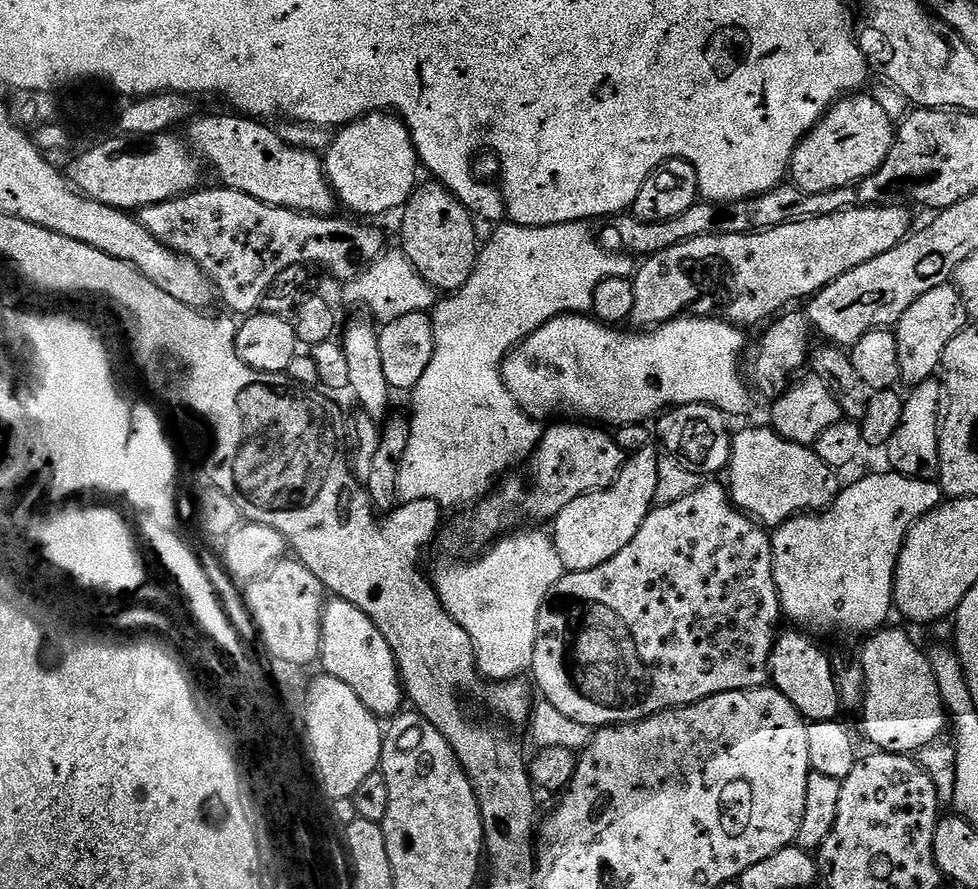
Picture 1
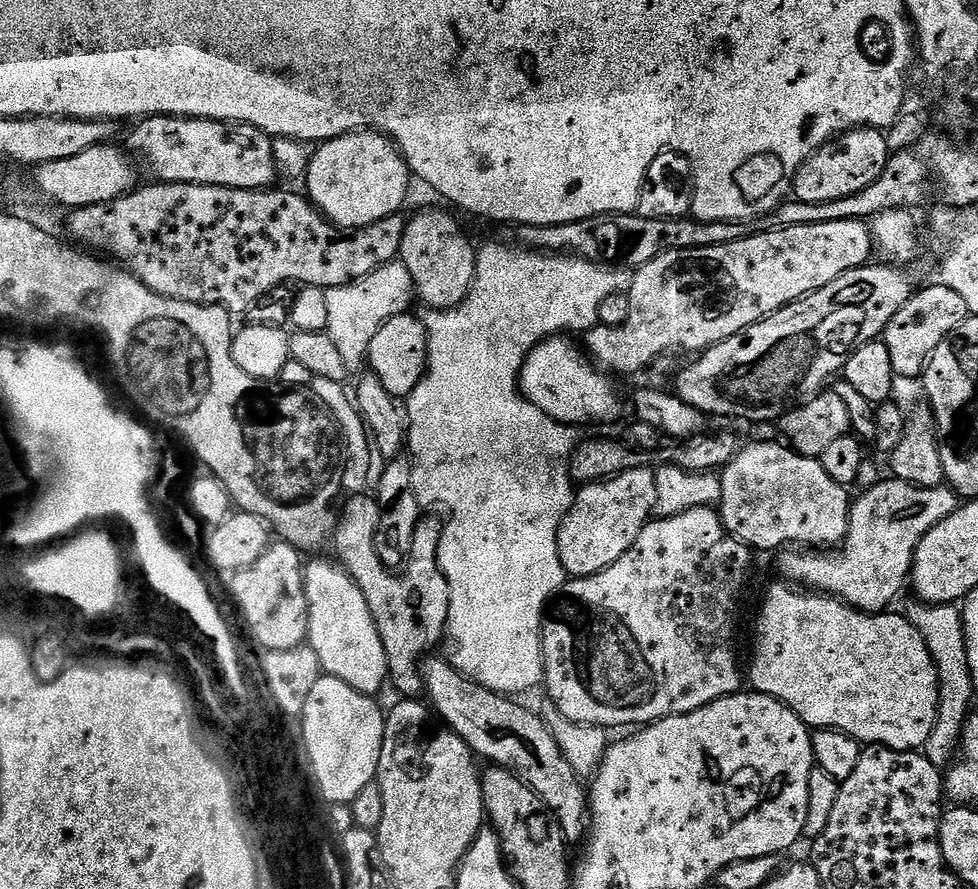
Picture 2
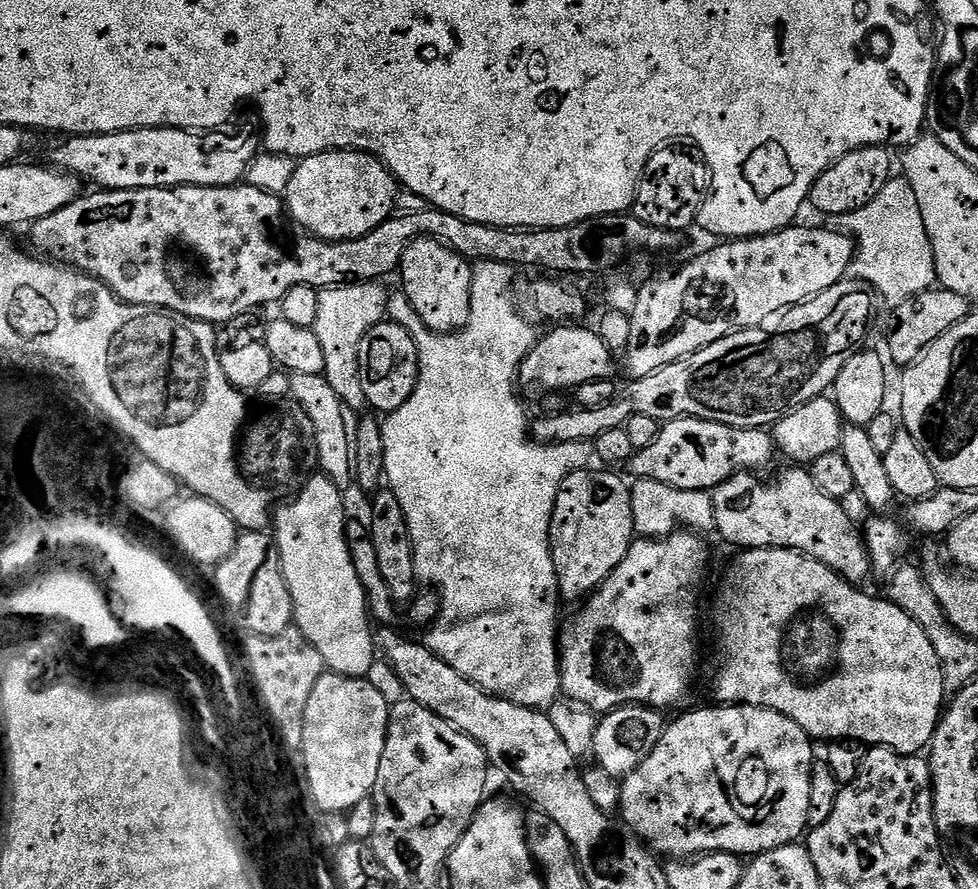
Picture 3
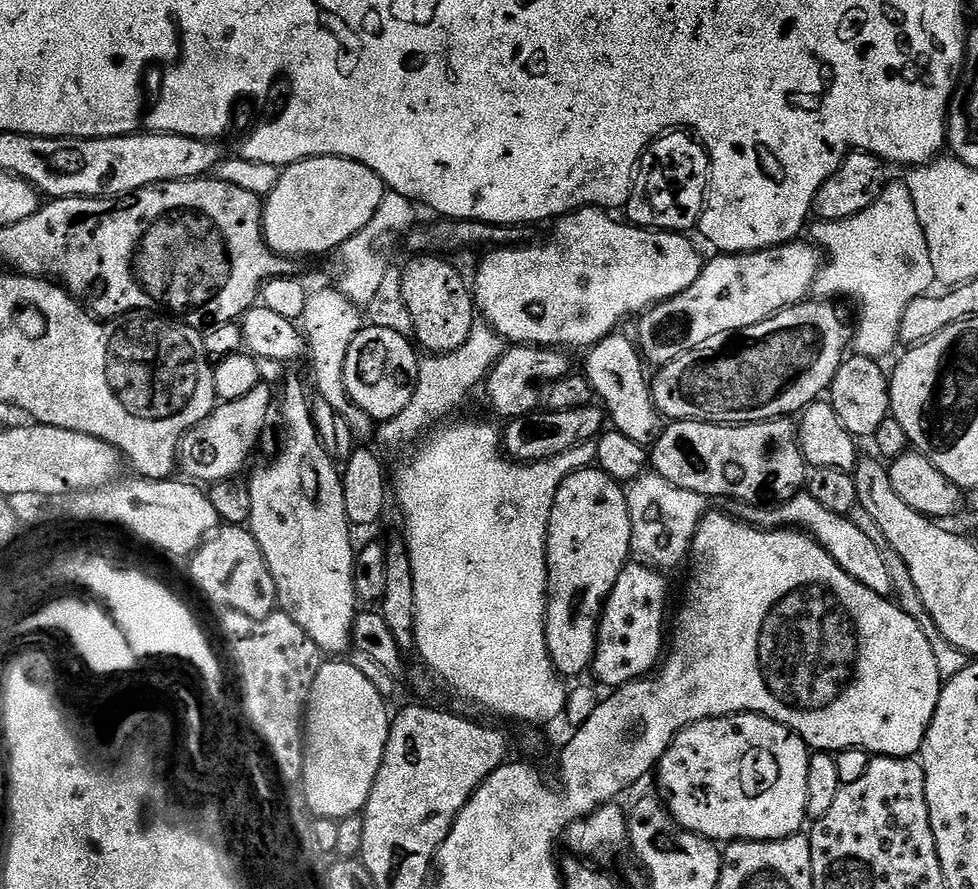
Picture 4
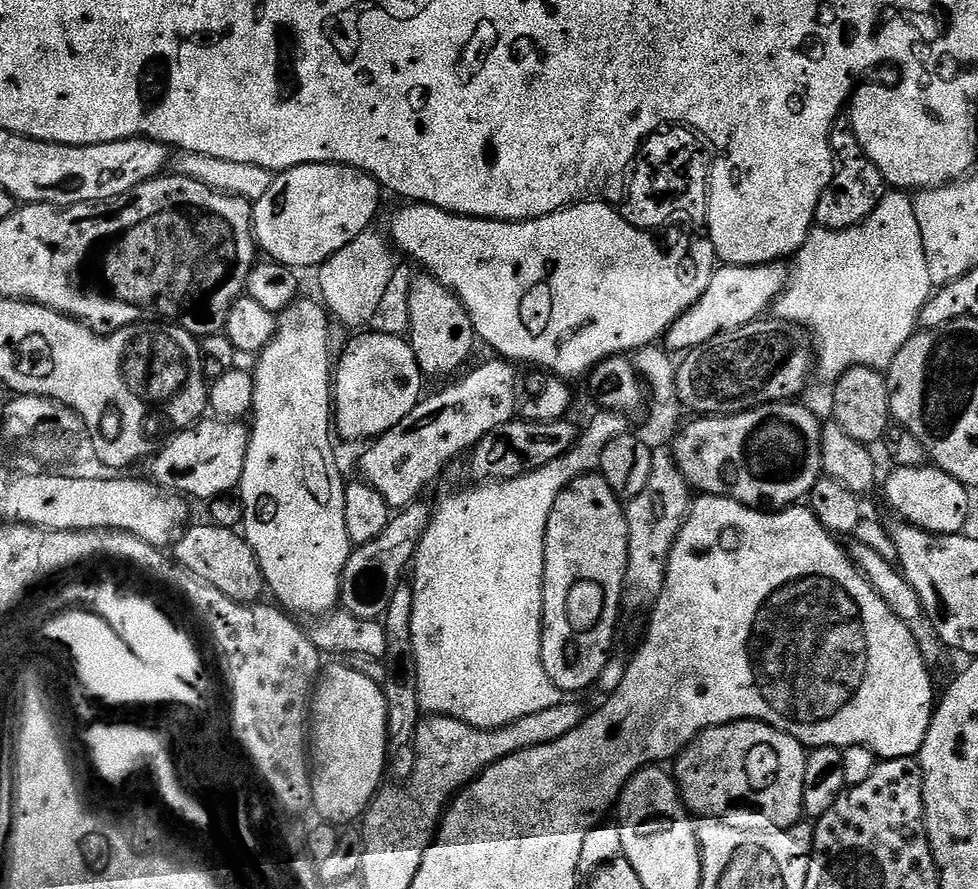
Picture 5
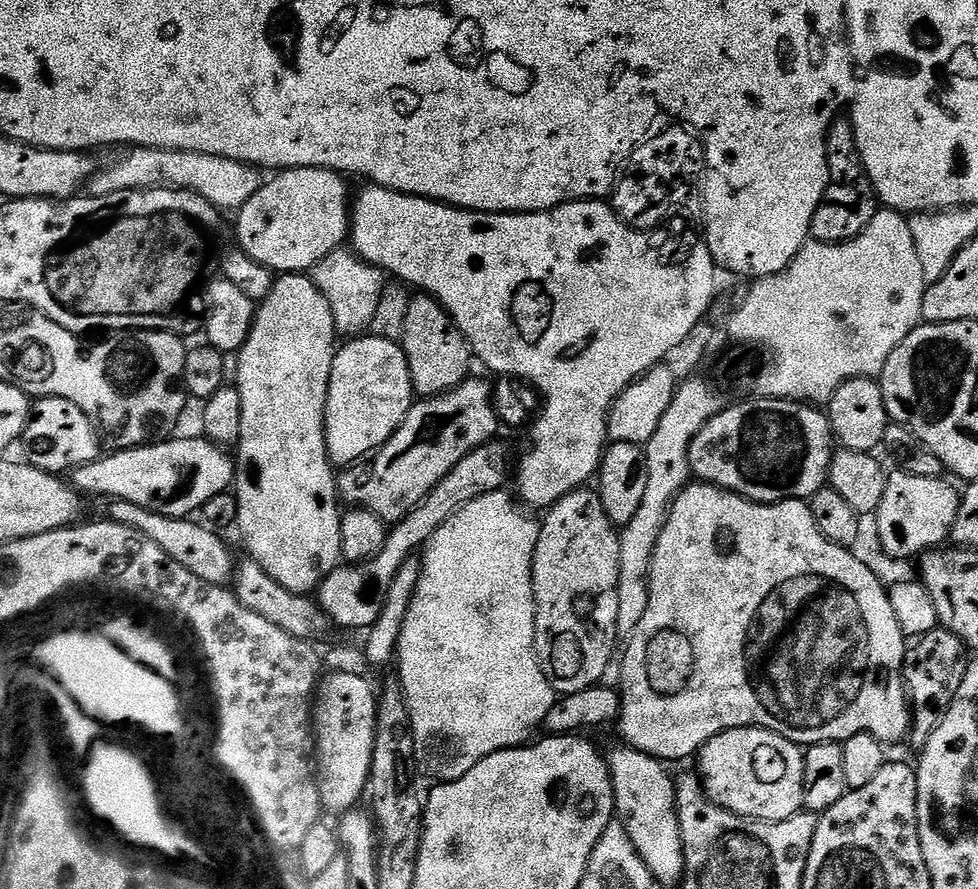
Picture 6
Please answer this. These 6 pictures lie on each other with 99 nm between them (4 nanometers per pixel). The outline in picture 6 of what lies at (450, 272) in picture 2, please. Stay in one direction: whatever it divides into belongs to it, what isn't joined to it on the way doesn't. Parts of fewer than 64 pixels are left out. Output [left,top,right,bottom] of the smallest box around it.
[402,294,470,397]

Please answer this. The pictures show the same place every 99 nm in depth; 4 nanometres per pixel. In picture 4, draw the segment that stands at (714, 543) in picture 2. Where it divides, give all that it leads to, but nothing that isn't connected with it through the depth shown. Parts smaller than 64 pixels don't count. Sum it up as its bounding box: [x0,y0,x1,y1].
[590,562,668,690]

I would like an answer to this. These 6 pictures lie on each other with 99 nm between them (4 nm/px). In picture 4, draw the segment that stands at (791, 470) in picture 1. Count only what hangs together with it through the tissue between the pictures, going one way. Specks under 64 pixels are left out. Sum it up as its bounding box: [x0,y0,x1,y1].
[743,494,893,597]

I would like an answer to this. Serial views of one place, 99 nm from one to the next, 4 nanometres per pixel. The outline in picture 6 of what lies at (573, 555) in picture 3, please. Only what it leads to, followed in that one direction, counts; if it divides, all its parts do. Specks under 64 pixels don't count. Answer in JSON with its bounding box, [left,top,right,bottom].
[532,487,620,697]

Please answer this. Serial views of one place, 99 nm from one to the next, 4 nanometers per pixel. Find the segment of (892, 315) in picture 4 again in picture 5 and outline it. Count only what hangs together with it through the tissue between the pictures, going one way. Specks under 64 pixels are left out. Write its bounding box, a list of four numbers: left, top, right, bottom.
[774,190,934,382]

